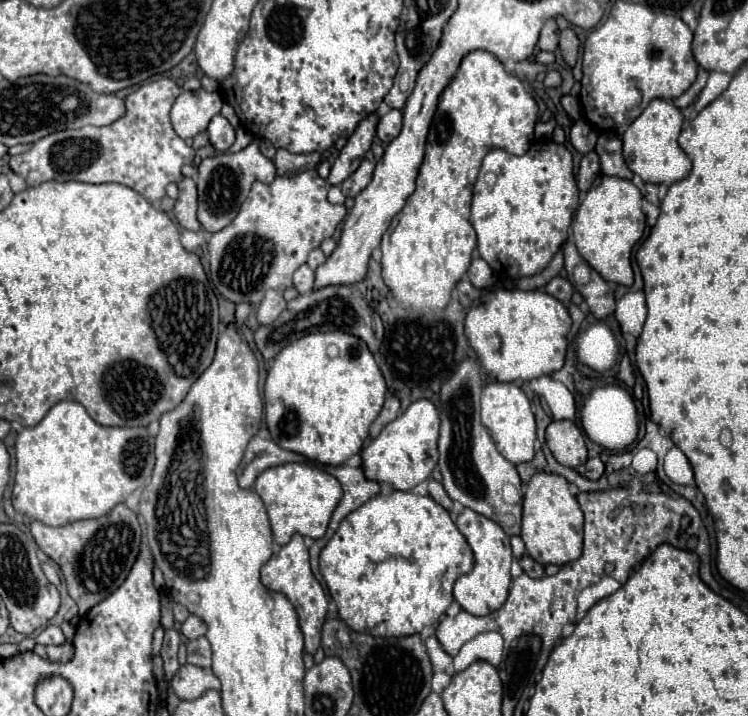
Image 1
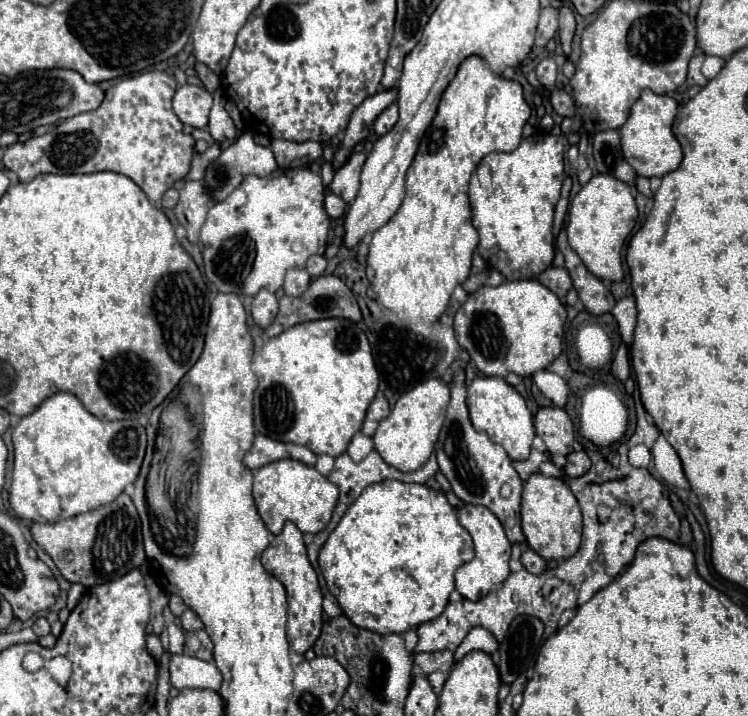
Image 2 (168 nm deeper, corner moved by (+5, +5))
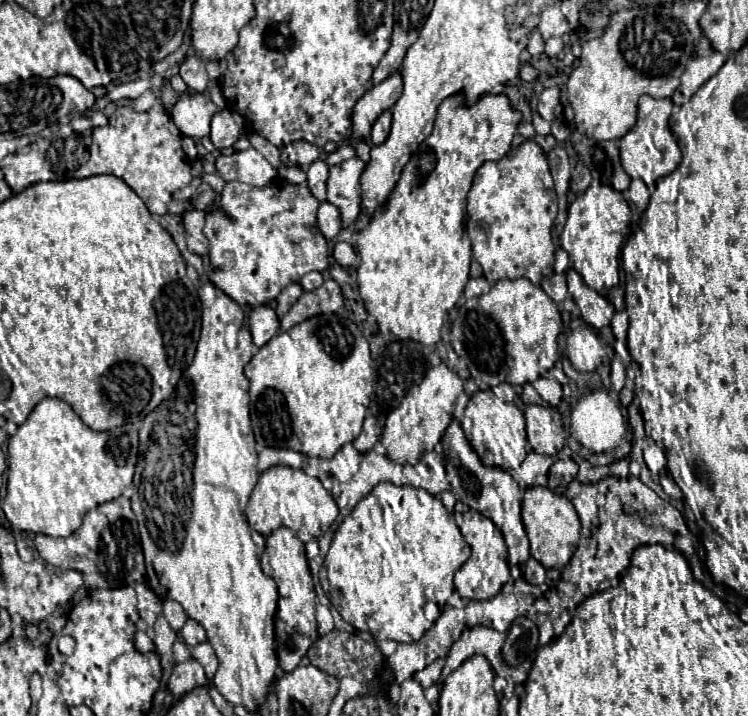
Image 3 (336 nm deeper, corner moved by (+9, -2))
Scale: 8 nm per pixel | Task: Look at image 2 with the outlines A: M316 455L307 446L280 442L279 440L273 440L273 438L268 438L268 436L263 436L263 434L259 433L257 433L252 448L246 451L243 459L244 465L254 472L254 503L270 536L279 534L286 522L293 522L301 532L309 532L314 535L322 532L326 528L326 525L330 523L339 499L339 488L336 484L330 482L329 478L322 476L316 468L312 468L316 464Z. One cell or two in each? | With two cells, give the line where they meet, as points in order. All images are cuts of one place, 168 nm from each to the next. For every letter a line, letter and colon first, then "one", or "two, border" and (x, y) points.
A: two, border (311, 466), (299, 459), (283, 457), (257, 467), (253, 471)

